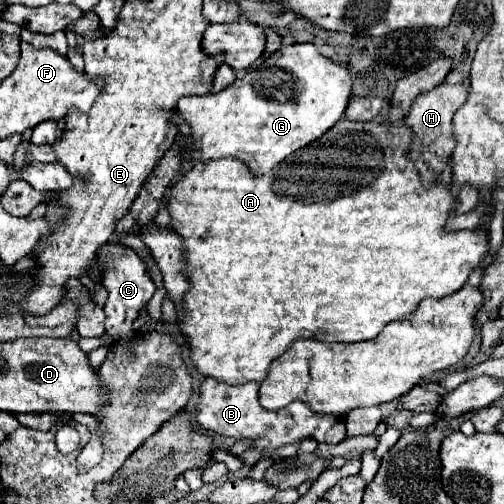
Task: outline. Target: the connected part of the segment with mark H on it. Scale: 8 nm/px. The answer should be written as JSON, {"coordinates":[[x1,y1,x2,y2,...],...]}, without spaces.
{"coordinates":[[440,83,438,87,418,95,410,107,410,113,406,115,406,123,414,131,410,155,412,155,414,165,420,171,426,185,430,185,432,181,436,181,442,175,446,161,450,159,450,155,456,147,456,139,452,133,452,117,454,117,456,109,466,101,466,97,468,97,468,85,466,83,458,83,458,85]]}

